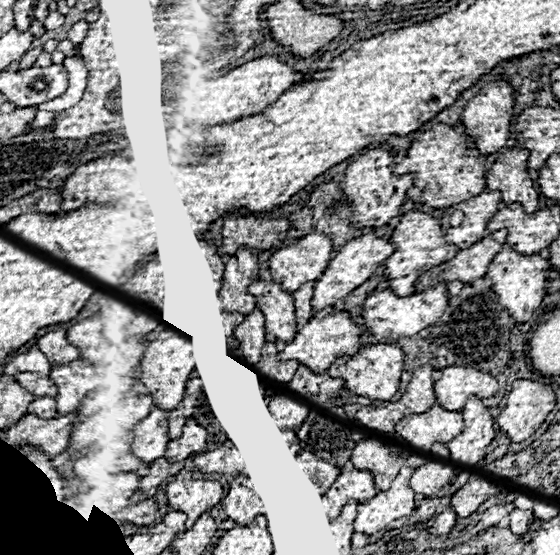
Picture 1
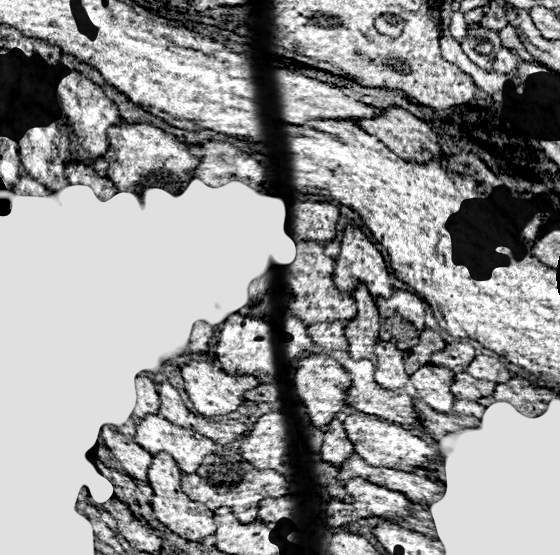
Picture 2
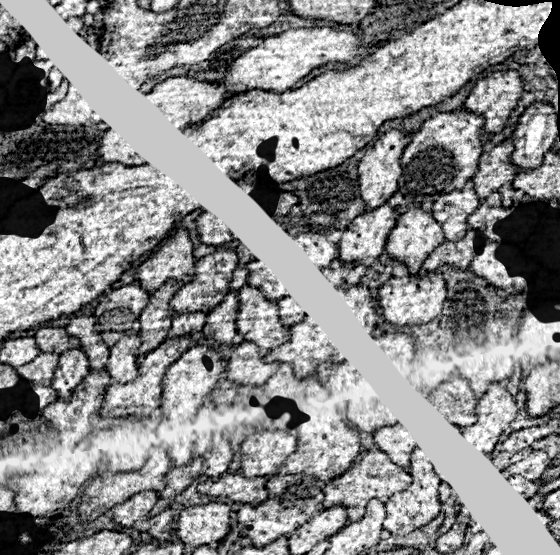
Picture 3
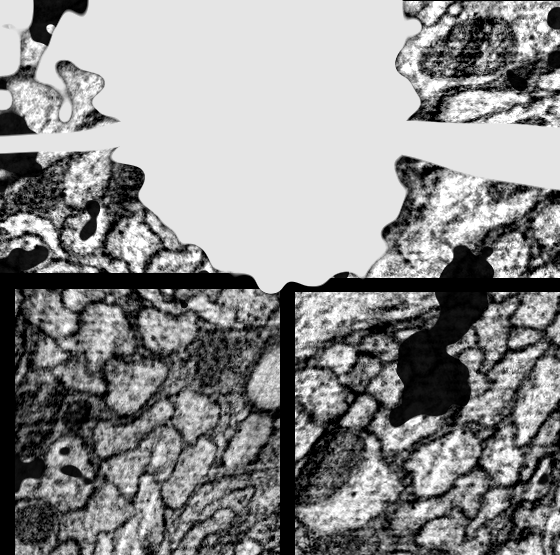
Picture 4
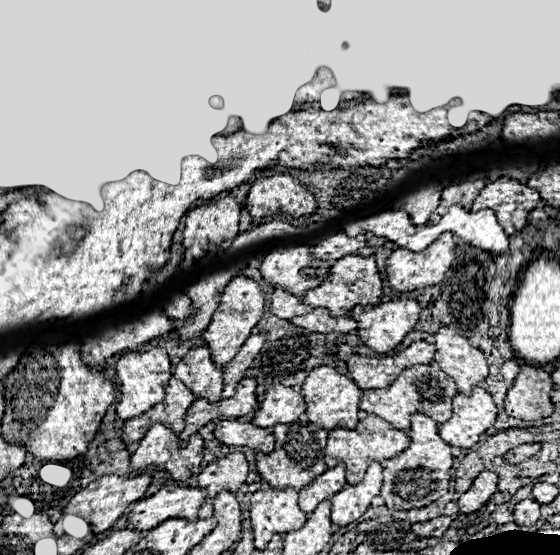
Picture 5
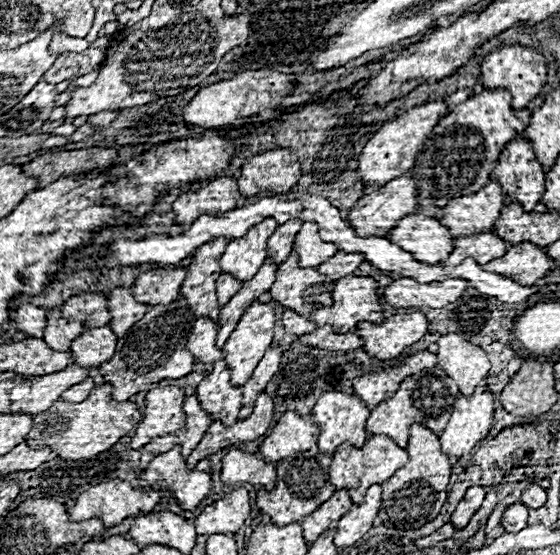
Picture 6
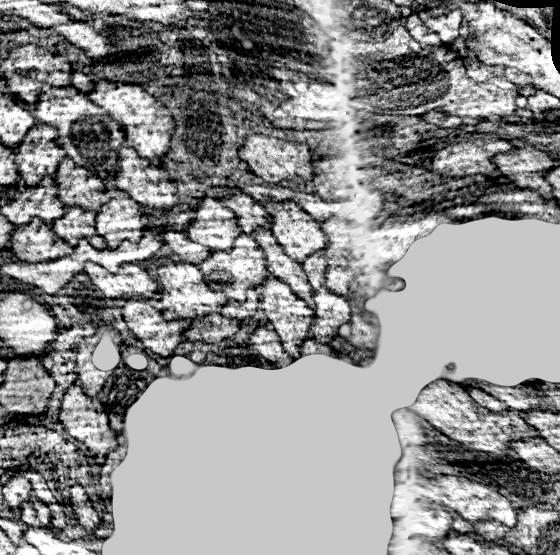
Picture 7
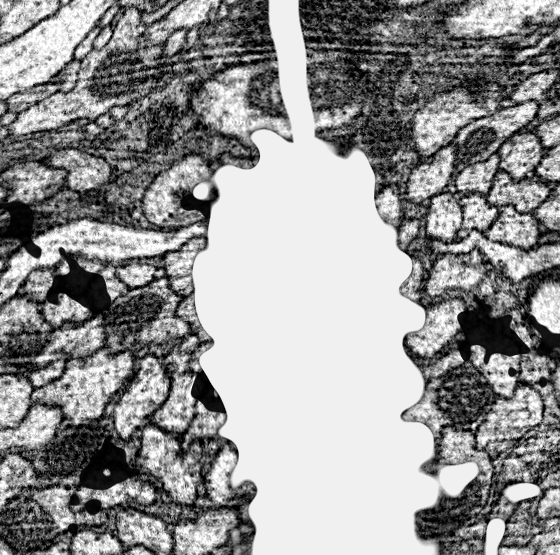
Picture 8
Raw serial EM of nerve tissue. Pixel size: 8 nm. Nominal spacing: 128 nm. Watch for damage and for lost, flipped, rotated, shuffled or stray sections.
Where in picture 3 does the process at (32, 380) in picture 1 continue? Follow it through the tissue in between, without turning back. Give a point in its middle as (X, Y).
(42, 372)

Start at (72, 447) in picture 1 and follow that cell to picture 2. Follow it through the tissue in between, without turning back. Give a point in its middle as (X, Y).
(392, 405)

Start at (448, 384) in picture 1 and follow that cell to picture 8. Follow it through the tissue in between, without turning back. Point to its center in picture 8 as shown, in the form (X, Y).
(498, 359)

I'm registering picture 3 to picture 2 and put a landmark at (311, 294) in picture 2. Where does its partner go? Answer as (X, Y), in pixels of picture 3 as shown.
(206, 297)

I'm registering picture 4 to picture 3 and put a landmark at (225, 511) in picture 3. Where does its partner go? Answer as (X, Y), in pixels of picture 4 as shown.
(537, 543)

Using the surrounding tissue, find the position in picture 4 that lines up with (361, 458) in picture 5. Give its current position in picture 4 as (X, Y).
(92, 528)

